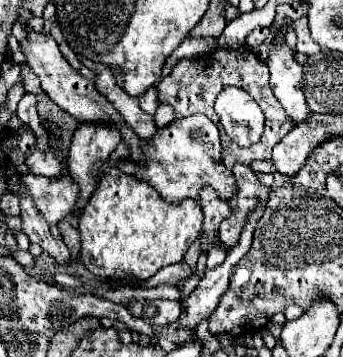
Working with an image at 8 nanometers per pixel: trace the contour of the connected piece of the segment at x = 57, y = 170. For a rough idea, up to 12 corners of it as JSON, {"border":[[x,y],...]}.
{"border":[[33,152],[27,166],[33,174],[59,176],[59,160],[47,152]]}

